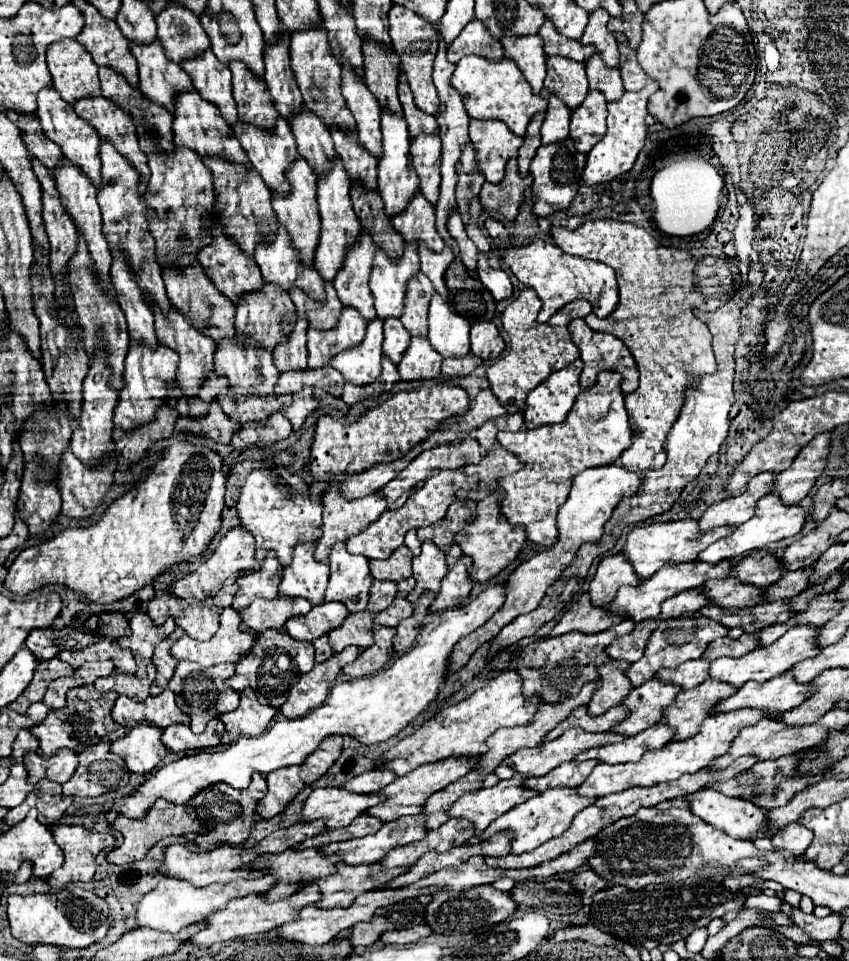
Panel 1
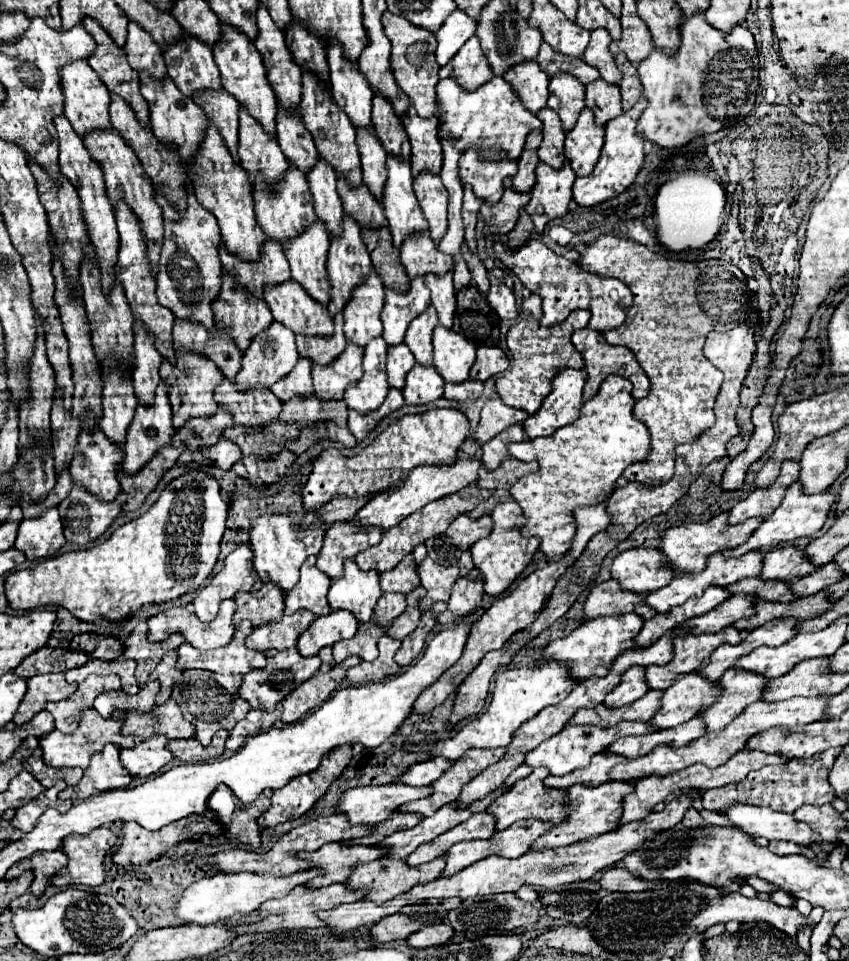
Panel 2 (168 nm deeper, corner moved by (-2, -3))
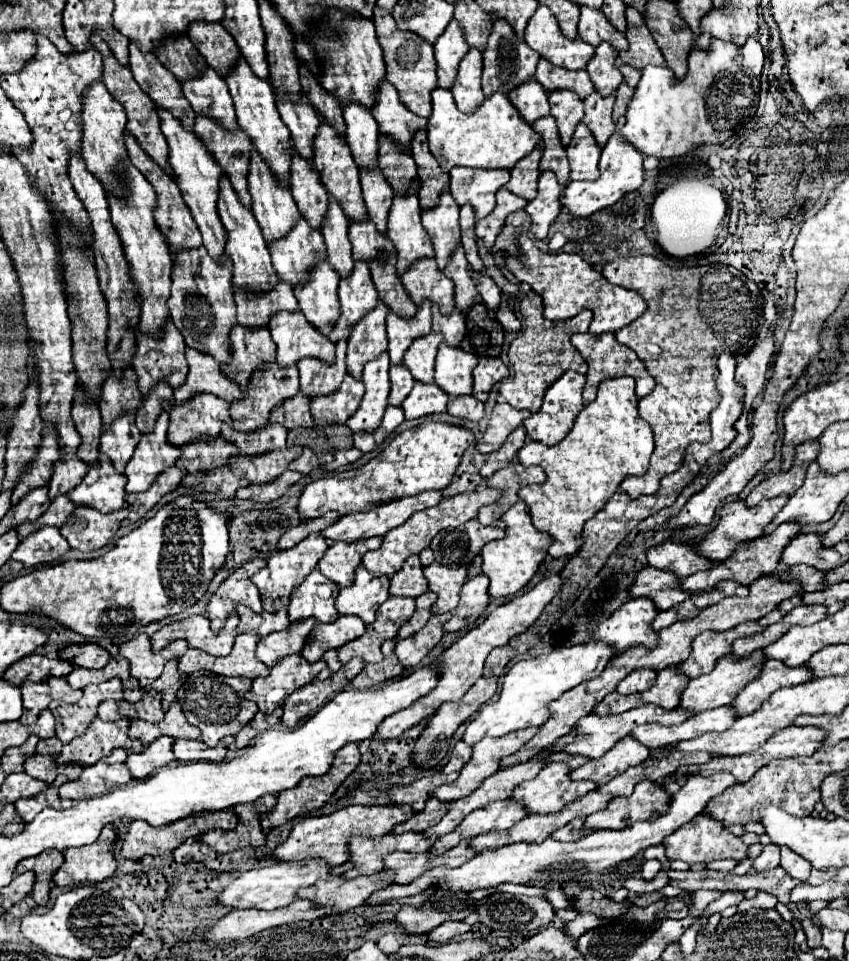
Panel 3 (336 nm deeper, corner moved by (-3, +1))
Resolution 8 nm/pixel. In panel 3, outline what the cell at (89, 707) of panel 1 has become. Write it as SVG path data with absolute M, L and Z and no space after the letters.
M97 717L83 737L77 737L75 741L63 745L63 751L57 761L59 761L59 765L77 763L81 767L91 767L101 757L107 757L117 747L121 747L129 753L133 753L133 751L141 753L143 745L139 741L133 741L127 735L127 729L129 729L129 719L105 723Z

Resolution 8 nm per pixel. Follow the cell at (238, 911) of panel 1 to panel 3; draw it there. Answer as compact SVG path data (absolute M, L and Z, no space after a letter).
M389 869L369 875L369 877L355 877L355 879L347 879L343 883L343 879L339 881L319 881L311 887L301 889L301 899L311 899L315 903L327 903L329 899L333 899L333 909L335 913L345 913L349 909L355 909L359 905L363 905L371 893L385 889L385 885L393 883L393 875L389 873Z

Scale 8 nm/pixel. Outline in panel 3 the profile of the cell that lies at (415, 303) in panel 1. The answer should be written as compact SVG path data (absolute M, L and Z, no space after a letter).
M429 333L425 337L415 339L409 351L405 353L403 365L411 371L415 381L433 383L433 365L441 341L443 341L441 333Z

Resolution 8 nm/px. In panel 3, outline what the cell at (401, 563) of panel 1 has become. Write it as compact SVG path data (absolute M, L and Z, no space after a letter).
M413 555L405 561L403 569L391 577L391 595L399 597L419 597L427 591L427 581L419 557Z

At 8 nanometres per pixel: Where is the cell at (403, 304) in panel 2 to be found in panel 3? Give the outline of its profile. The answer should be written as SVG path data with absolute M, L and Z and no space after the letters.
M425 301L413 319L401 319L397 315L387 315L387 335L389 335L389 359L391 365L399 365L403 361L405 351L413 339L423 337L431 329L431 305Z

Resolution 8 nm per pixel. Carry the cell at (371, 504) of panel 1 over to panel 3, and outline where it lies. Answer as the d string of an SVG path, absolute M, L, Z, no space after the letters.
M381 537L357 541L357 543L333 543L327 549L325 557L319 561L319 571L337 583L339 587L349 587L355 577L355 569L361 565L361 559L367 551L379 549Z

